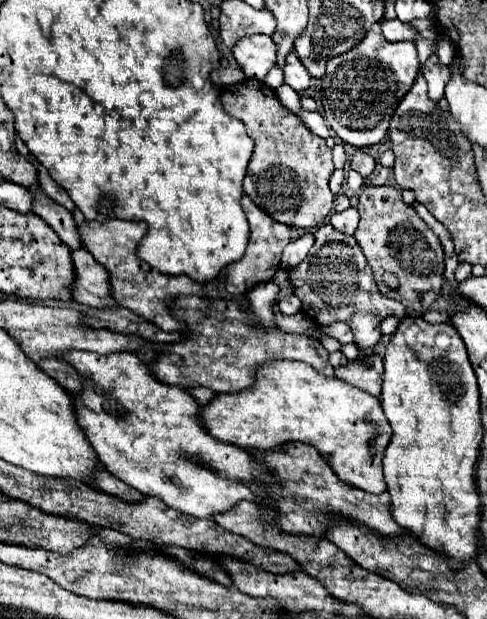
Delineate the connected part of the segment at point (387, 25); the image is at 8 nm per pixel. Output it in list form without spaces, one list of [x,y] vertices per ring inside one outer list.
[[[382,19],[380,25],[386,41],[416,41],[420,37],[410,23],[402,23],[400,19]]]

